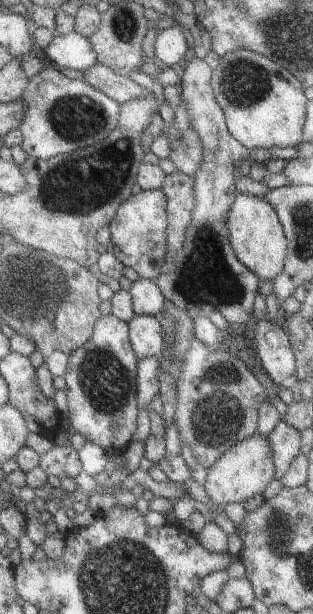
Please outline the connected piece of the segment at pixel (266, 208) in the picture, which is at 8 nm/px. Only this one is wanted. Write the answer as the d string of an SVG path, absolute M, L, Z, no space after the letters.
M237 192L234 203L228 211L227 227L230 245L240 263L244 263L259 280L274 280L282 271L286 257L287 241L274 207L262 196Z

